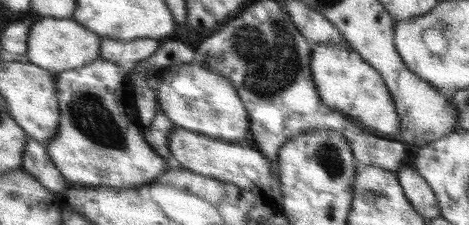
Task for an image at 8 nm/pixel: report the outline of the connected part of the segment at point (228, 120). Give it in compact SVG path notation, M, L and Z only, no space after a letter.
M197 60L164 69L164 78L157 88L156 101L159 101L159 107L171 122L179 128L224 141L243 140L247 136L250 132L249 113L225 76L206 70Z

